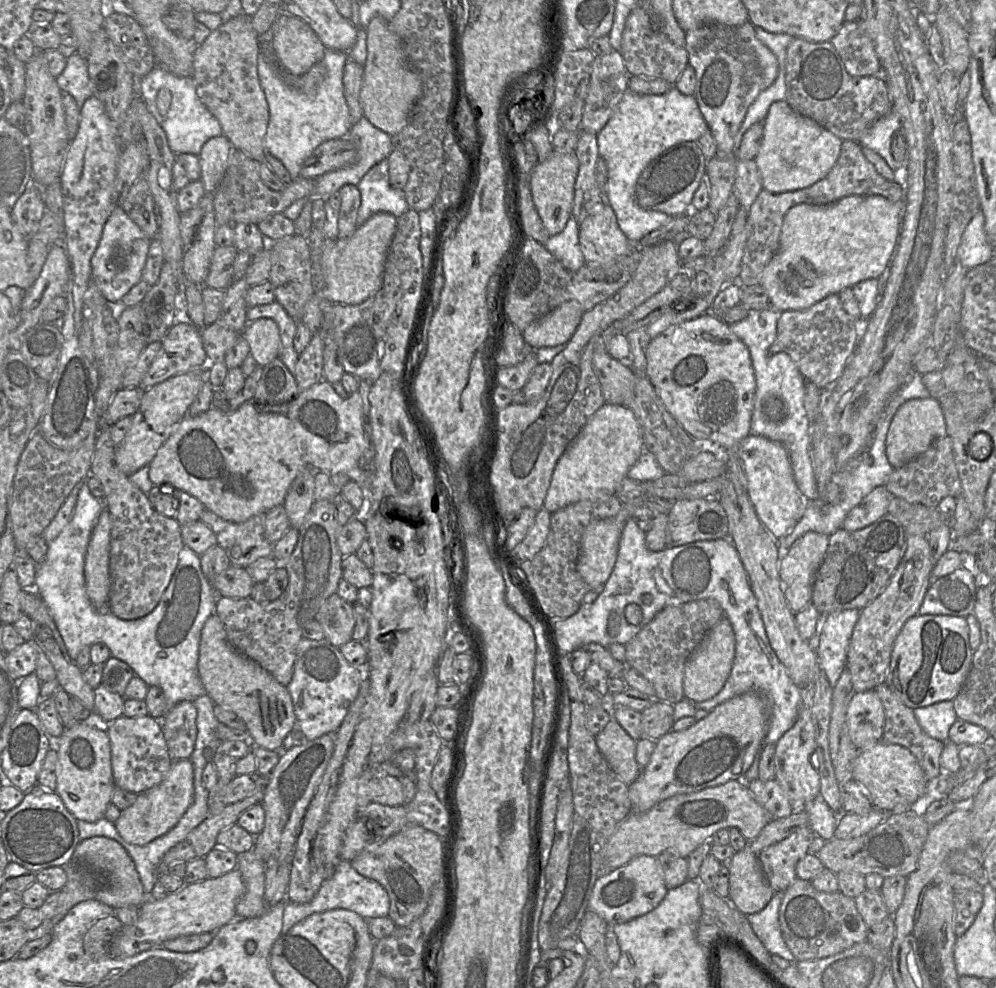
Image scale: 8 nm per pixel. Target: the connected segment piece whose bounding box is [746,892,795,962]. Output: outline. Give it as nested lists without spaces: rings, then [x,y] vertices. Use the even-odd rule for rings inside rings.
[[[774,892],[771,900],[763,910],[746,915],[746,918],[756,936],[771,955],[776,954],[792,962],[795,957],[783,939],[779,923],[779,908],[783,897],[784,892]]]

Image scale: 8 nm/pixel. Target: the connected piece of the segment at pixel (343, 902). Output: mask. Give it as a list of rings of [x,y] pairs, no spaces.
[[[340,861],[333,874],[323,881],[318,893],[309,903],[299,904],[286,900],[281,932],[286,933],[313,913],[341,908],[356,912],[363,918],[378,918],[388,916],[389,907],[389,895],[380,883],[358,873],[349,861]]]

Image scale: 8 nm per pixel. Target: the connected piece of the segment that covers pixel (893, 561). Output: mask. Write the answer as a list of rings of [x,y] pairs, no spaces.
[[[886,514],[856,531],[838,529],[829,537],[829,546],[813,584],[812,605],[819,614],[863,609],[885,589],[906,549],[906,533],[900,521]]]

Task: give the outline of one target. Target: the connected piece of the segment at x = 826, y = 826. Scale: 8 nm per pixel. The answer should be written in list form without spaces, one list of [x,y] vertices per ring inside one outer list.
[[[820,794],[813,800],[805,803],[802,807],[797,807],[796,809],[802,809],[807,813],[809,826],[816,835],[825,841],[834,838],[841,813],[836,814],[833,812]]]

